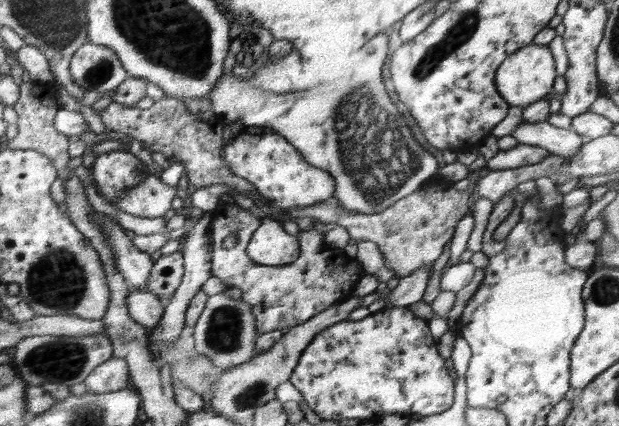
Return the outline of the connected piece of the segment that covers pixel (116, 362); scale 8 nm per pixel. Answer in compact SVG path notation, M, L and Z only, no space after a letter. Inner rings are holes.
M110 358L85 379L85 387L93 393L116 392L126 388L130 380L129 366L126 364L126 360L122 358Z

